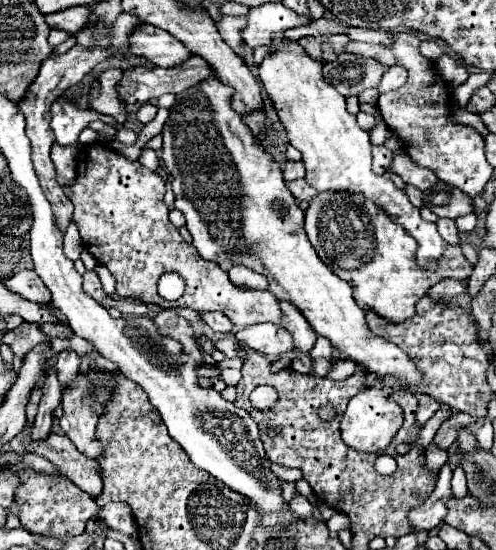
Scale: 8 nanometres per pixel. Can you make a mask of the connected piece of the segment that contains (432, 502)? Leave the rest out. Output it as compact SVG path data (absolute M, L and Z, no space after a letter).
M446 463L439 472L439 480L437 480L433 494L419 508L409 512L409 522L413 524L413 528L415 530L433 530L435 526L439 526L443 522L443 518L447 516L445 502L451 498L453 498L451 468Z

